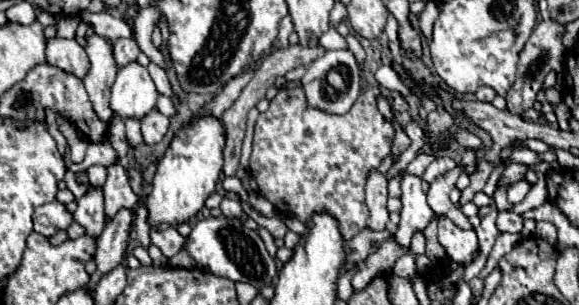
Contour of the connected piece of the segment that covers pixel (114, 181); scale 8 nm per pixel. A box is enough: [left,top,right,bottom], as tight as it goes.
[103,163,145,217]

